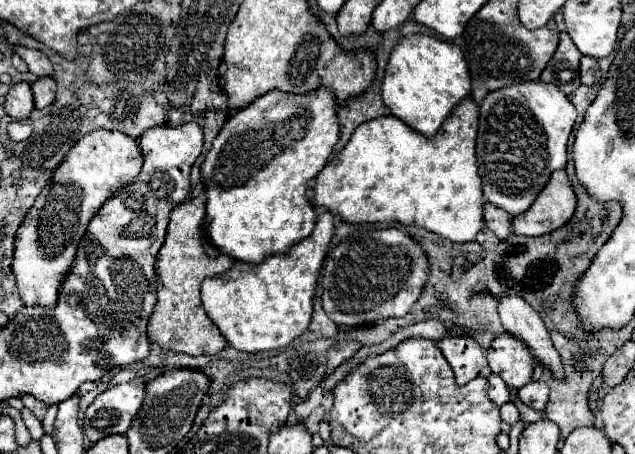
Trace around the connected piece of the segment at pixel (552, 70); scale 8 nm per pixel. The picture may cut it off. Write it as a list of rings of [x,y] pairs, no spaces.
[[[559,30],[559,46],[553,54],[549,66],[541,72],[541,80],[559,86],[567,96],[571,96],[579,86],[579,58],[581,52],[575,48],[565,30]]]

